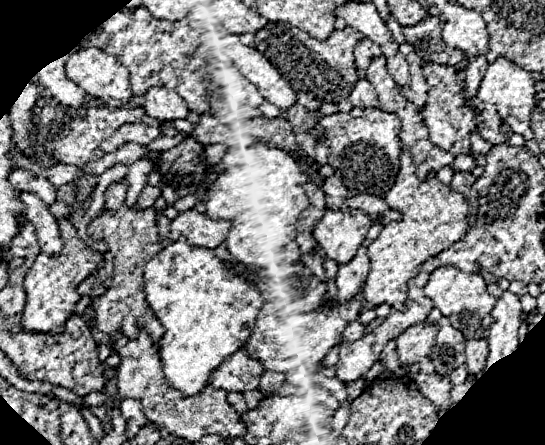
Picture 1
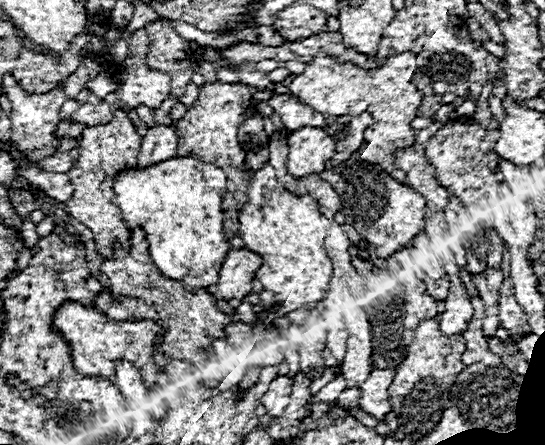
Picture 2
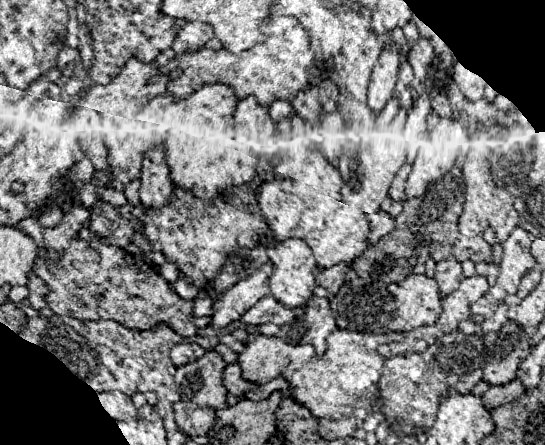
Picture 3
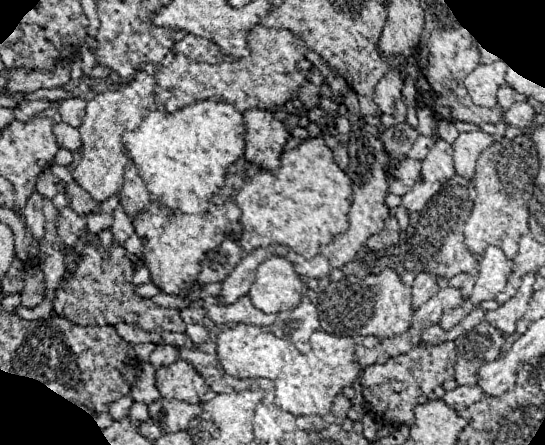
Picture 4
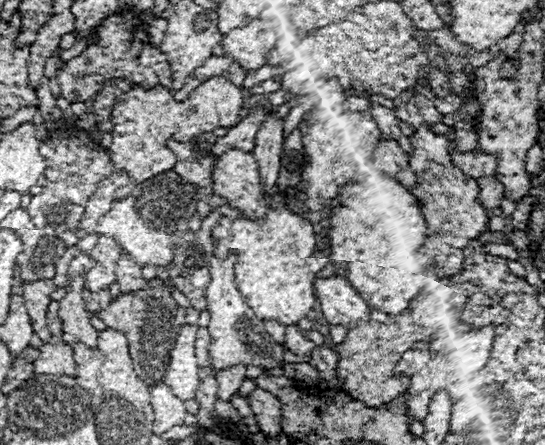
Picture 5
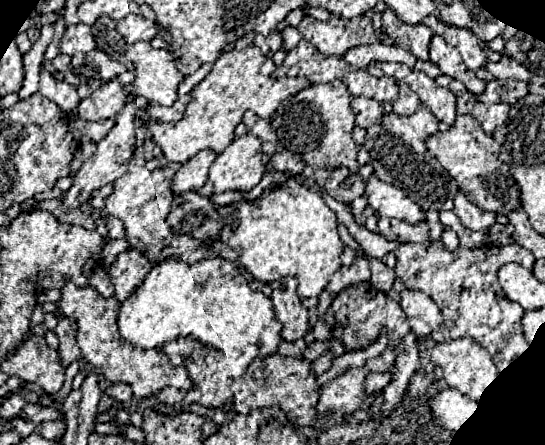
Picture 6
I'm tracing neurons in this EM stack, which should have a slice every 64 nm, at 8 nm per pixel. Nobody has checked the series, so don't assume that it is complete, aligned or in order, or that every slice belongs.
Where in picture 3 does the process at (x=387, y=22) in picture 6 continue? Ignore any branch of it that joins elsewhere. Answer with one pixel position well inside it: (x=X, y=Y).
(x=504, y=350)

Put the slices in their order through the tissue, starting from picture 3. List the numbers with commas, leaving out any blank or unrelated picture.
3, 5, 4, 2, 1, 6

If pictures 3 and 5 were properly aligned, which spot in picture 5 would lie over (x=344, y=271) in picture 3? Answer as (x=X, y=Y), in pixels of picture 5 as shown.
(x=202, y=222)

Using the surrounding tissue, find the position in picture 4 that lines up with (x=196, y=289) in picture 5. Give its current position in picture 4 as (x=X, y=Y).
(x=388, y=233)

